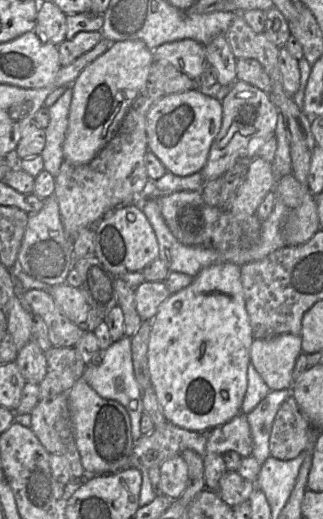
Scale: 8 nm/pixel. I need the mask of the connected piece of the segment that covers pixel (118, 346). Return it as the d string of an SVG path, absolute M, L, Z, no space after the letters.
M123 336L114 341L103 351L102 362L97 365L86 365L82 377L104 399L115 400L127 411L133 441L142 436L140 432L140 419L143 414L142 391L134 377L131 337Z

